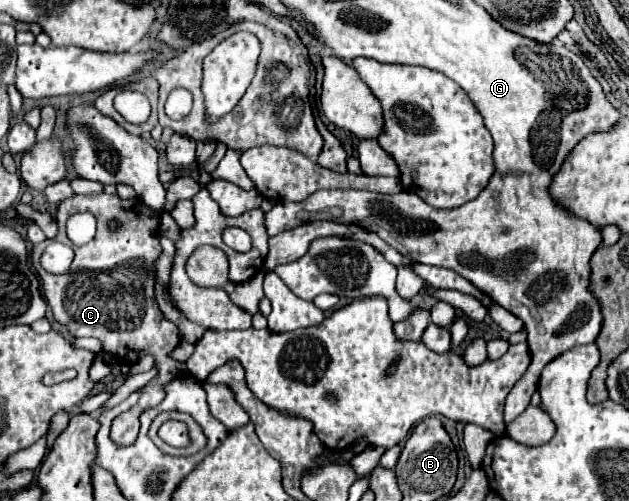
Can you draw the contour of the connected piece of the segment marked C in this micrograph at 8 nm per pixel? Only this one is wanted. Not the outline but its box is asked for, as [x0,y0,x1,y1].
[32,193,184,413]

